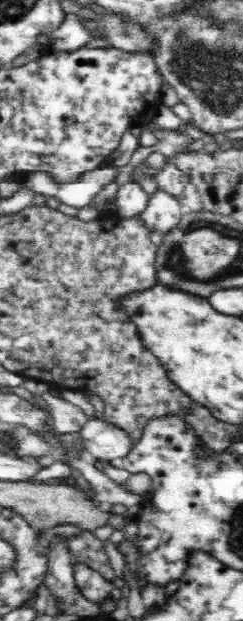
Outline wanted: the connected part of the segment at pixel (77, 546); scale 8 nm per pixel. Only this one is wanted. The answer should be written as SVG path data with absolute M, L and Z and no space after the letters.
M83 530L82 533L69 539L69 549L73 555L72 563L83 561L92 570L99 572L103 579L109 583L117 579L117 574L109 565L107 554L102 540L97 538L91 531Z

